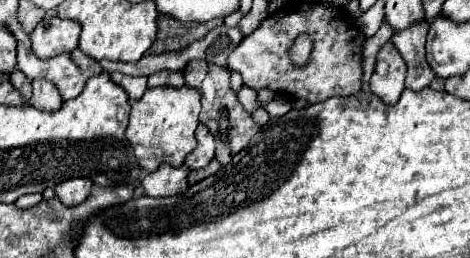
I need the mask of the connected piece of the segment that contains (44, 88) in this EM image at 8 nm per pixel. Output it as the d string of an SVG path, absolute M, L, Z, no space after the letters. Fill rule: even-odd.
M34 80L32 86L34 86L34 92L32 92L32 98L28 104L32 104L38 110L44 110L44 112L60 110L62 98L58 94L58 88L54 88L54 84L50 84L46 80Z

